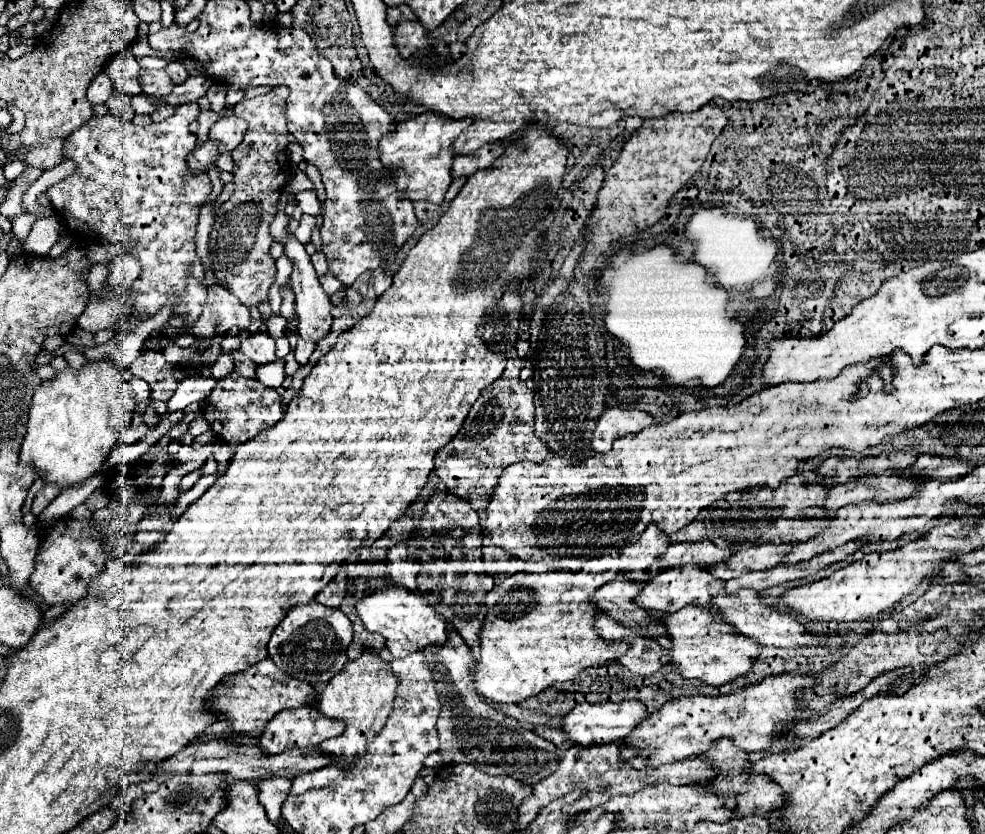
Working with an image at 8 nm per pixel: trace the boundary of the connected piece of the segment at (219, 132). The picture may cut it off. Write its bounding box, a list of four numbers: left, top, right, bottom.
[209,116,247,152]

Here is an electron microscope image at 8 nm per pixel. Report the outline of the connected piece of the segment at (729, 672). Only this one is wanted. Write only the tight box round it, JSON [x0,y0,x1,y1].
[655,606,759,686]

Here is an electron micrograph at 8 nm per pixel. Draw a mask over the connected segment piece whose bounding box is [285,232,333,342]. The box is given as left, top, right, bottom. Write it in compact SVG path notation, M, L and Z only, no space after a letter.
M287 232L287 244L285 244L285 256L291 260L293 264L293 272L291 272L291 278L289 278L289 286L295 294L295 312L297 312L297 318L299 318L299 324L297 324L297 332L303 340L321 340L329 328L331 328L331 300L329 296L323 292L321 284L319 284L319 278L315 274L315 268L311 264L311 258L305 250L305 244L297 240L295 234Z

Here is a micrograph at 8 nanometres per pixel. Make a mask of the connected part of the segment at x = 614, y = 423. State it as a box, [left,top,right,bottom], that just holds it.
[591,408,655,454]

